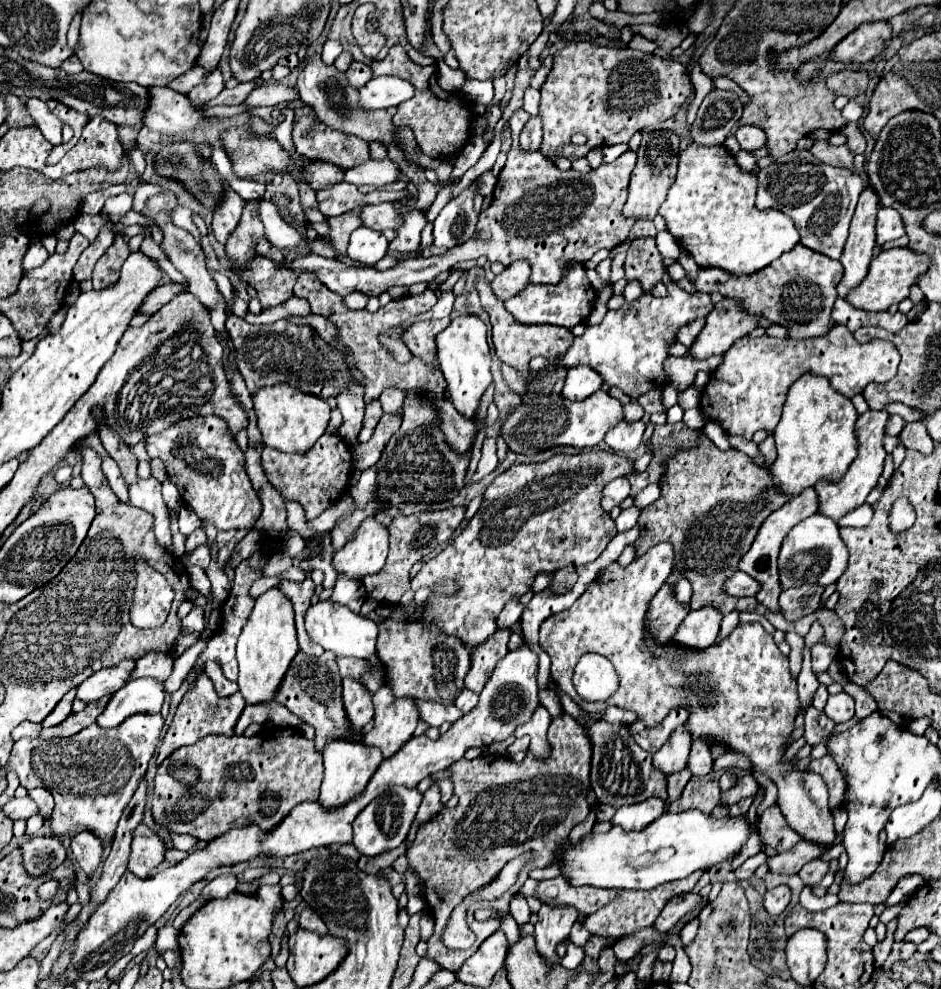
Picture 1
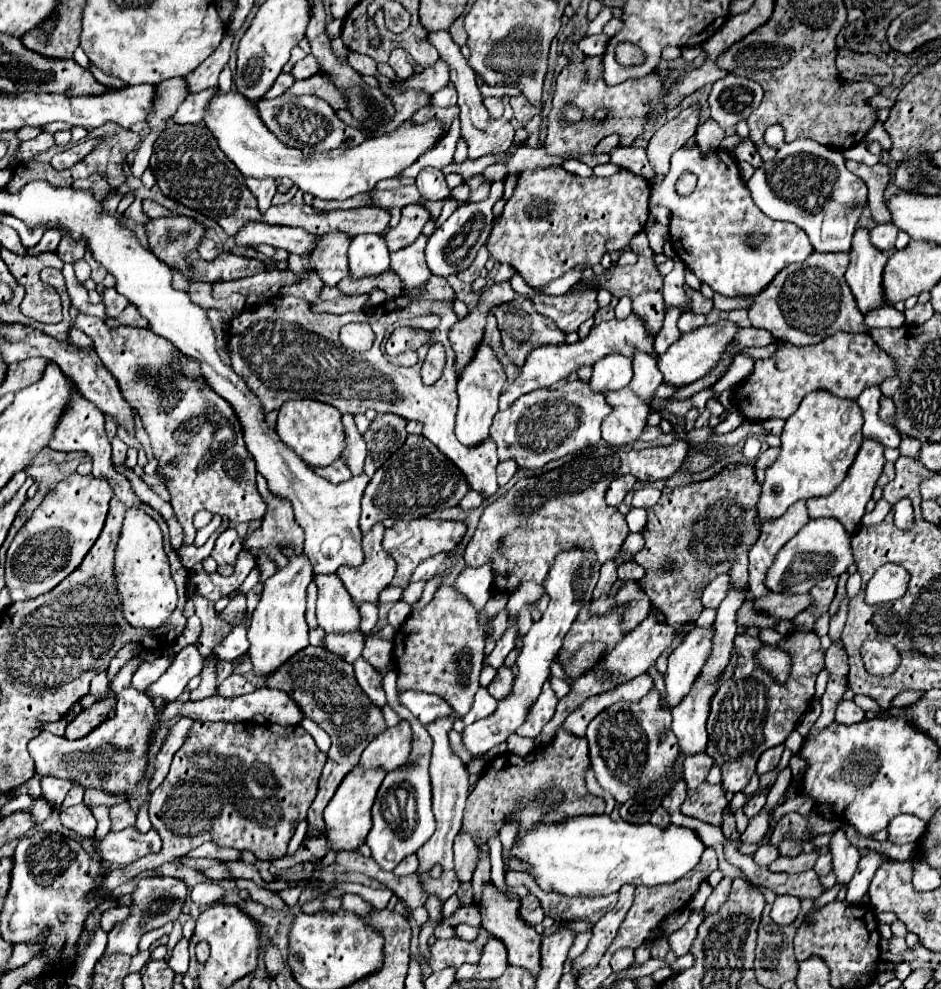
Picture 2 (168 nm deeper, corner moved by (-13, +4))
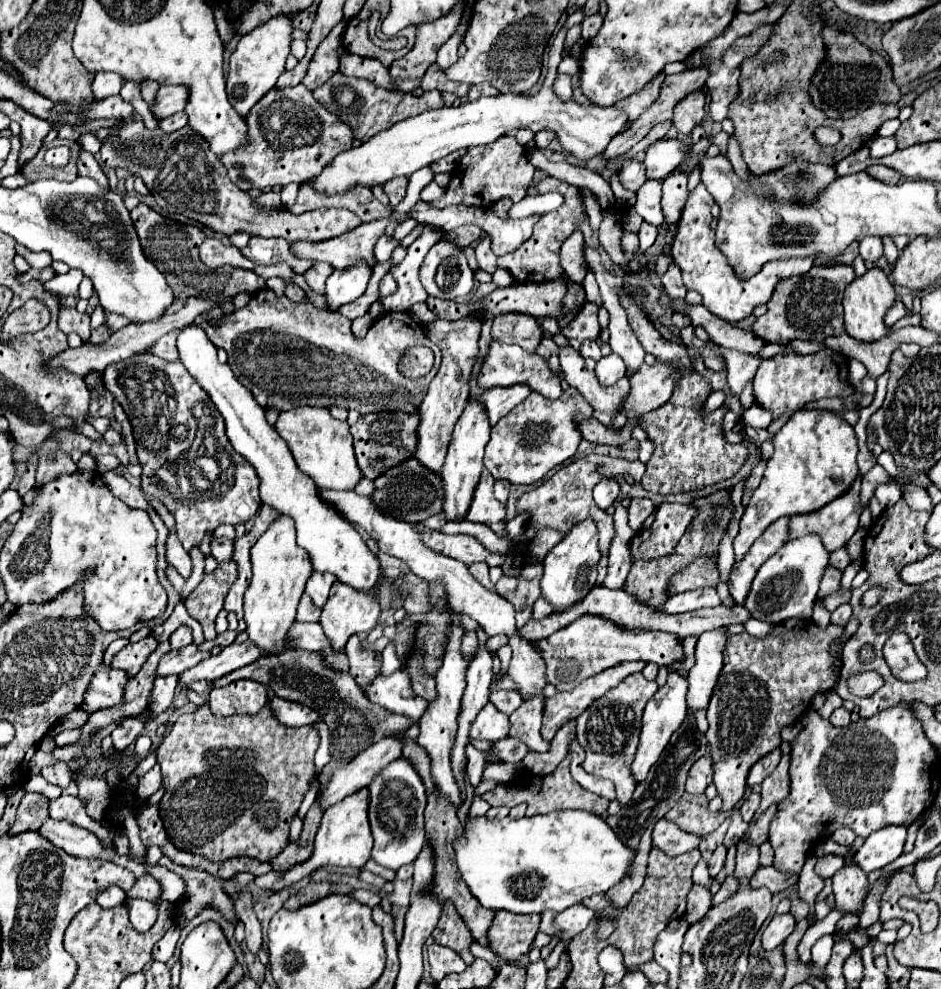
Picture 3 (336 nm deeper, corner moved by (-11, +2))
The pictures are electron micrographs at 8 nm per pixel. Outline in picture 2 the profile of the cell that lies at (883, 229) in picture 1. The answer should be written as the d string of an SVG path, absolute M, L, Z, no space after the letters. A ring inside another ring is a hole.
M890 220L890 222L884 222L884 224L878 224L870 236L872 236L872 244L876 244L876 248L880 248L882 252L888 252L888 250L894 250L894 242L896 242L896 236L898 236L898 226Z

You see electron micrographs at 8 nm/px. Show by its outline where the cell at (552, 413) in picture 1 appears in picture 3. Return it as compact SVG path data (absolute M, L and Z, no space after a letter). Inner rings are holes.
M566 388L558 400L546 400L532 392L492 428L492 438L484 454L484 468L494 476L494 480L508 480L510 484L528 486L542 480L552 468L576 454L582 440L572 424L576 414L586 414L588 418L592 416L590 404L578 390Z

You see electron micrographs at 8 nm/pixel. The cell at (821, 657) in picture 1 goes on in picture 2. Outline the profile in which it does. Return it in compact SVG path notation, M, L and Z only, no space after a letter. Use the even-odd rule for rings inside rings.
M848 598L842 602L838 614L830 620L830 632L828 632L828 636L830 636L832 642L838 642L840 636L842 636L842 630L844 630L844 624L846 624L846 604L848 604Z

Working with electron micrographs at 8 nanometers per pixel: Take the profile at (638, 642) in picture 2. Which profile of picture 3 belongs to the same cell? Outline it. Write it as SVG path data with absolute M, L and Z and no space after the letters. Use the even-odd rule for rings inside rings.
M626 662L626 664L614 666L610 670L604 670L602 674L598 674L594 678L580 682L570 692L558 692L556 696L548 698L544 702L544 716L542 716L542 730L540 730L542 738L552 740L554 734L558 732L558 728L570 720L574 720L578 714L582 714L582 710L586 710L586 706L590 706L590 702L594 702L594 698L600 698L602 694L606 694L608 690L618 686L618 682L622 682L622 678L626 678L634 672L642 672L644 666L646 666L644 662Z

